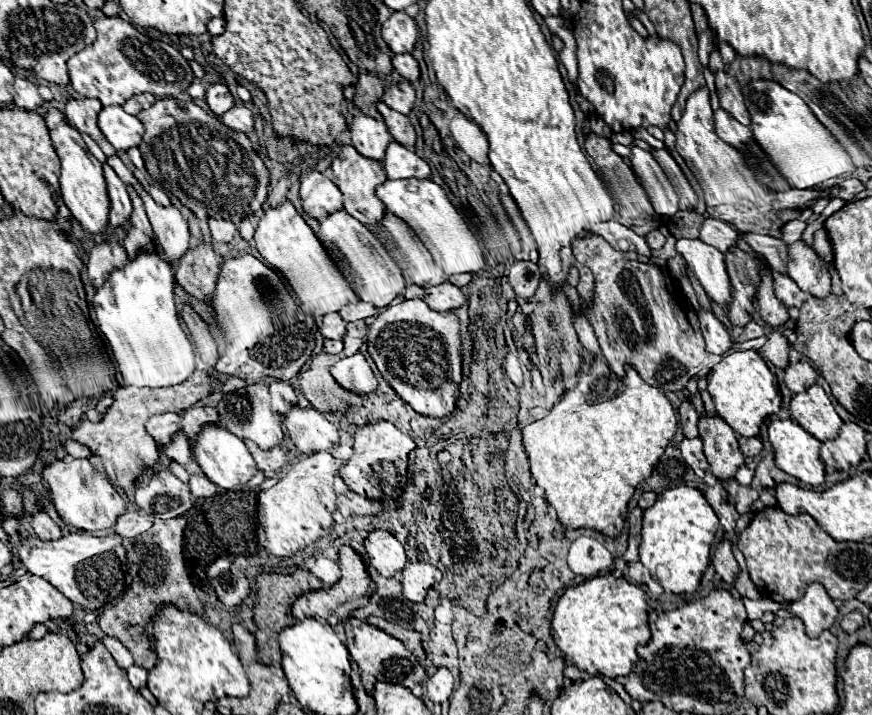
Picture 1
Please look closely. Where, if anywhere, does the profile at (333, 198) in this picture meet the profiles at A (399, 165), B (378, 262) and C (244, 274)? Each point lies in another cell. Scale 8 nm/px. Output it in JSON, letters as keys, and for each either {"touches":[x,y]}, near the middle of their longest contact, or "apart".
{"A":"apart","B":{"touches":[331,213]},"C":"apart"}

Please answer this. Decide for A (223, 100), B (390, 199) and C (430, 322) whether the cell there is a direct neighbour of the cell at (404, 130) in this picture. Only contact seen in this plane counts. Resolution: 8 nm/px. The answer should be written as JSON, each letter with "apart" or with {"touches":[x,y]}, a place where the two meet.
{"A":"apart","B":"apart","C":"apart"}

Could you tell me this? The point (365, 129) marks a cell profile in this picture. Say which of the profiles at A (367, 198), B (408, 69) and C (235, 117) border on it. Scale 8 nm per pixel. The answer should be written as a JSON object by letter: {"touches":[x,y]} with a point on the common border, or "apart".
{"A":{"touches":[364,155]},"B":"apart","C":"apart"}

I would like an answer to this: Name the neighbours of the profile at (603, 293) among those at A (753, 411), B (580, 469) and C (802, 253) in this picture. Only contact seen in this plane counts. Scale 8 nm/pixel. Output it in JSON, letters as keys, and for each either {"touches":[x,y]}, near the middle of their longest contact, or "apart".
{"A":{"touches":[715,364]},"B":{"touches":[635,371]},"C":"apart"}

